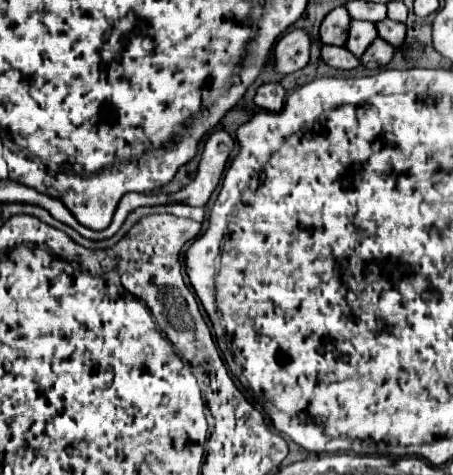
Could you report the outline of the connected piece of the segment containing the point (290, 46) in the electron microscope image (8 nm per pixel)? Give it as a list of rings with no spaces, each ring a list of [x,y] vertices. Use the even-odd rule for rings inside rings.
[[[304,28],[286,32],[274,48],[276,72],[292,74],[292,72],[304,68],[310,58],[310,42],[312,42],[310,34]]]

